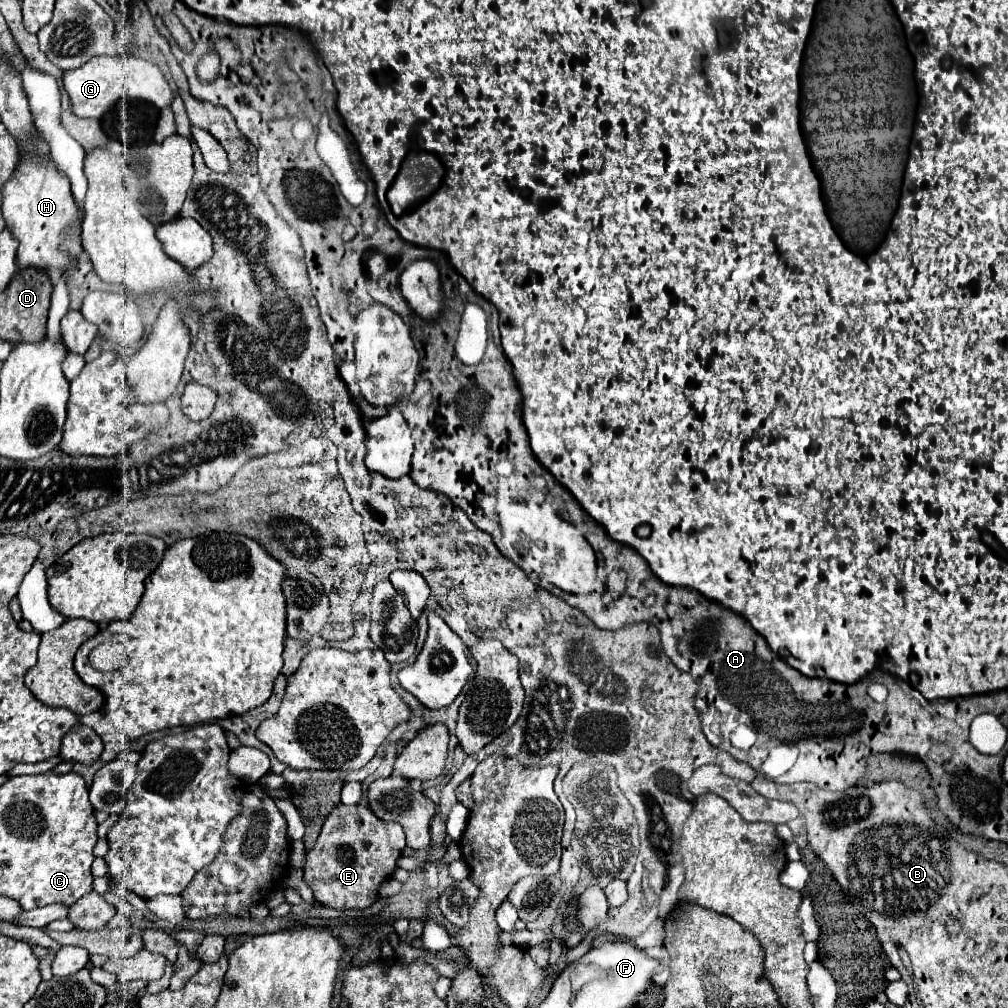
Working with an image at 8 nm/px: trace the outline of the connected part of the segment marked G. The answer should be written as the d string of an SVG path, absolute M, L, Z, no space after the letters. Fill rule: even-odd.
M132 55L92 57L82 67L64 71L62 83L64 83L64 91L70 97L72 113L76 113L76 117L102 117L122 95L148 101L148 103L156 105L158 109L170 107L170 103L174 99L172 89L168 87L160 69L154 63L132 57Z

